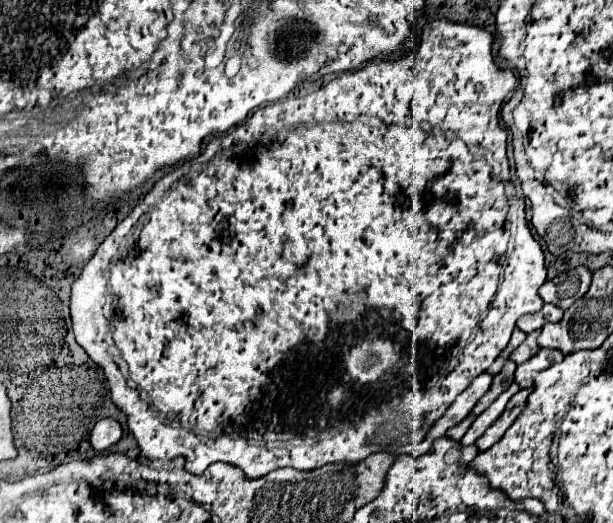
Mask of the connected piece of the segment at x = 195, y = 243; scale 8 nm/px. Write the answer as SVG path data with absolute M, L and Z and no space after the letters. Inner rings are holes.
M441 19L441 21L431 21L431 23L427 23L427 25L425 25L425 27L423 27L423 31L421 31L421 37L419 37L419 47L417 47L417 51L415 51L415 53L411 53L411 55L405 55L405 57L399 57L399 59L383 59L383 61L377 61L377 59L373 59L373 61L369 61L369 63L367 63L367 65L365 65L365 67L363 67L363 69L359 69L359 71L349 71L349 73L343 73L343 75L341 75L341 77L337 77L337 79L333 79L333 81L329 81L329 83L327 83L327 85L325 85L325 87L321 87L321 89L319 89L319 91L315 91L315 93L311 93L311 95L307 95L307 97L303 97L303 99L285 99L285 101L277 101L277 103L273 103L273 105L267 105L267 107L263 107L263 109L257 109L257 111L255 111L255 113L253 113L253 115L251 115L251 117L249 117L249 119L247 119L247 137L241 137L241 141L245 141L245 143L241 143L241 141L235 141L235 145L231 145L231 149L225 149L225 147L223 147L223 141L225 141L225 139L227 139L227 137L211 137L211 141L209 141L209 145L207 145L207 147L205 147L205 149L207 149L207 157L211 157L211 161L199 161L199 155L197 155L197 157L193 157L193 159L191 159L191 161L193 161L193 165L187 165L187 163L183 163L183 165L179 165L179 167L175 167L175 169L173 169L173 171L169 171L169 173L167 173L167 195L165 195L165 193L163 193L163 197L151 197L151 201L145 201L145 199L143 199L143 201L141 201L141 203L139 203L139 205L137 205L137 207L135 207L135 209L133 209L133 210L132 210L132 212L131 212L131 213L130 213L130 214L129 214L129 217L127 217L127 219L125 219L125 221L121 221L121 223L119 223L119 225L117 225L117 227L115 227L115 229L113 229L113 233L111 233L111 235L109 235L109 237L107 237L107 239L105 239L105 241L103 241L103 243L101 243L101 245L99 245L99 249L97 249L97 253L95 253L95 255L93 255L93 259L91 259L91 261L89 261L89 263L87 263L87 265L85 265L85 269L83 269L83 273L81 273L81 275L79 275L79 279L77 279L77 281L75 281L75 283L73 283L73 291L71 291L71 321L73 321L73 333L75 333L75 339L77 339L77 343L79 343L79 345L81 345L81 347L83 347L83 349L85 349L85 353L87 353L87 355L89 355L89 357L91 357L91 359L93 359L93 363L95 363L95 365L97 365L97 367L101 367L101 369L103 369L103 373L105 373L105 377L107 377L107 383L109 383L109 393L111 393L111 401L113 401L113 405L115 405L115 407L117 407L117 409L121 409L121 411L123 411L123 413L127 413L127 425L129 425L129 431L131 431L131 433L133 433L133 437L135 437L135 441L137 441L137 445L139 445L139 449L141 449L141 455L143 455L143 457L147 457L147 459L165 459L165 461L169 461L169 459L175 459L175 457L179 457L179 455L181 455L181 457L185 457L185 469L187 469L187 471L189 471L189 473L193 473L193 475L201 475L201 473L203 473L203 471L205 471L205 469L207 469L207 467L209 467L209 465L211 465L211 463L217 463L217 461L221 461L221 463L229 463L229 465L235 465L235 467L239 467L239 469L241 469L241 471L243 471L243 473L245 473L245 475L247 475L247 477L249 477L249 479L259 479L259 477L263 477L263 475L267 475L267 473L271 473L271 471L275 471L275 469L281 469L281 467L293 467L293 469L299 469L299 471L311 471L311 469L317 469L317 467L323 467L323 465L327 465L327 463L345 463L345 465L357 465L357 463L359 463L359 461L363 461L363 459L367 459L367 457L369 457L369 455L373 455L373 453L377 453L377 451L395 451L395 449L399 449L399 447L403 447L403 445L407 445L407 443L419 443L419 441L421 441L421 439L423 439L423 437L425 437L425 433L427 433L427 431L429 431L429 427L431 427L431 425L433 425L433 423L435 423L435 421L437 421L437 419L439 419L439 417L441 417L441 415L443 415L443 413L445 413L445 411L447 411L447 407L449 407L449 405L451 405L451 403L453 403L453 401L455 401L455 397L457 397L457 395L459 395L459 393L461 393L461 391L463 391L463 389L465 389L465 387L467 387L467 385L469 385L469 383L471 383L471 381L473 381L473 379L475 379L475 375L481 375L481 373L483 373L483 371L485 371L485 369L487 369L487 367L489 367L489 365L491 365L491 363L493 363L493 361L495 361L495 359L497 359L497 357L499 357L499 353L501 353L501 351L503 351L503 349L505 349L505 347L507 347L507 343L509 343L509 339L511 339L511 333L513 333L513 329L515 329L515 321L517 321L517 319L519 319L519 317L521 317L521 315L525 315L525 313L537 313L537 311L539 311L539 309L541 309L541 307L543 307L543 301L541 301L541 297L539 297L539 295L537 295L537 291L539 291L539 287L541 287L541 285L543 285L543 283L545 283L545 279L547 279L547 269L545 269L545 263L543 263L543 251L541 251L541 247L539 247L539 245L537 245L537 241L535 241L535 239L533 239L533 235L531 235L531 231L529 231L529 227L527 227L527 225L521 225L521 223L525 223L525 203L521 203L521 199L517 199L517 193L515 193L515 187L513 187L513 185L511 185L511 181L509 181L509 163L507 163L507 155L505 155L505 149L507 149L507 131L505 131L505 129L501 129L501 125L499 125L499 109L501 109L501 103L503 103L503 99L505 99L505 97L507 97L507 95L509 95L509 93L513 93L513 91L515 91L515 85L517 85L517 79L515 79L515 75L513 75L513 73L511 73L511 71L503 71L503 69L499 69L499 65L497 65L497 63L495 63L495 61L493 61L493 53L491 53L491 47L493 47L493 39L495 39L495 37L493 37L493 35L491 35L491 33L489 33L489 31L485 31L485 29L479 29L479 27L473 27L473 25L467 25L467 23L451 23L451 21L445 21L445 19ZM275 117L277 117L277 125L279 125L279 127L267 127L267 123L271 123L271 121L273 121L273 123L275 123ZM357 119L363 119L363 121L365 121L365 125L359 125L359 121L357 121ZM511 225L519 225L519 227L517 227L517 231L515 231L515 247L513 247L513 253L511 253L511 255L509 255L509 263L507 263L507 267L505 267L505 279L503 279L503 283L501 283L501 285L499 285L499 275L501 275L501 269L503 269L503 259L505 259L505 253L509 253L509 247L511 247L511 243L509 243L509 241L511 241L511 237L513 237L513 231L511 231ZM107 265L111 265L111 269L109 269L109 287L111 287L111 291L113 291L113 295L115 295L115 297L117 297L117 319L115 319L115 323L113 323L113 335L111 335L111 331L109 331L109 323L107 323L107 319L105 319L105 317L103 317L103 311L101 311L101 309L103 309L103 305L105 305L105 301L107 301ZM475 327L477 327L477 331L475 331L475 335L473 335L473 337L471 337L471 341L469 341L469 343L467 343L467 345L465 345L465 349L463 349L463 351L461 351L461 361L459 361L459 365L457 365L457 367L455 367L455 369L453 369L453 365L455 365L455 363L457 363L457 357L459 357L459 347L463 347L463 343L465 343L465 339L467 339L467 335L469 335L469 333L471 333L471 331L473 331L473 329L475 329ZM109 335L111 335L111 337L113 337L113 343L115 343L115 347L117 347L117 349L119 349L119 357L121 357L121 359L123 359L123 361L125 361L125 363L127 363L127 367L129 367L129 379L133 379L133 381L135 381L135 385L137 385L137 389L141 389L141 391L145 391L145 393L147 393L147 397L149 397L149 399L141 399L141 401L139 401L139 391L137 391L137 389L129 389L129 387L127 387L127 379L125 379L125 377L123 377L123 373L121 373L121 369L119 369L119 365L117 365L117 363L115 363L115 361L113 361L113 357L111 357L111 355L109 355L109 351L107 351L107 343L105 343L105 341L107 341L107 339L109 339Z

